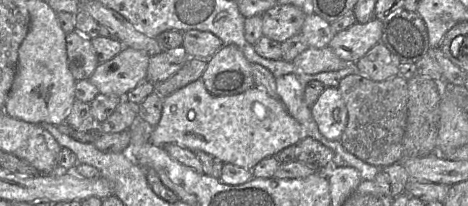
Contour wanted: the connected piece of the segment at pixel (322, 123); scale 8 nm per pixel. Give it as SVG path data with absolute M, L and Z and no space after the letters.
M324 87L310 107L320 133L329 140L338 140L347 124L347 109L336 87Z

